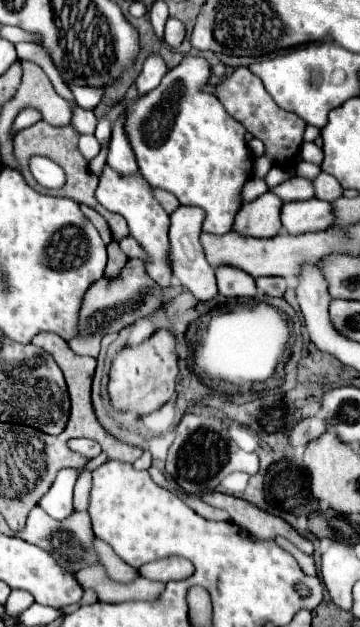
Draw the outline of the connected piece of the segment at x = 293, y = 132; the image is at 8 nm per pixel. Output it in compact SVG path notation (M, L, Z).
M236 67L232 75L222 79L214 87L214 95L216 95L216 99L220 99L224 109L246 127L248 133L252 133L254 137L264 141L266 155L272 157L276 165L280 165L280 167L292 165L292 161L302 145L302 135L304 135L306 123L300 121L300 117L296 113L288 113L282 107L278 107L276 101L266 93L262 81L254 73L250 73L248 67Z

